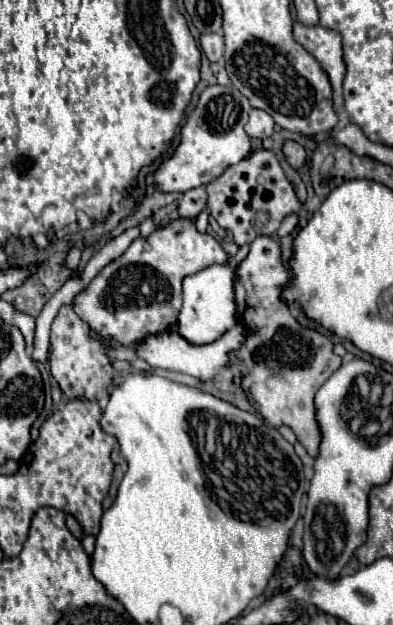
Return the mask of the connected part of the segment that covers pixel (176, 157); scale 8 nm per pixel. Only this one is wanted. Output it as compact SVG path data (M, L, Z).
M212 85L206 87L200 95L200 101L194 113L182 127L182 137L176 151L162 161L158 171L148 177L148 183L156 185L162 191L190 191L202 185L208 185L216 177L220 177L230 165L236 165L244 157L250 155L252 143L244 131L248 123L252 105L236 87Z

